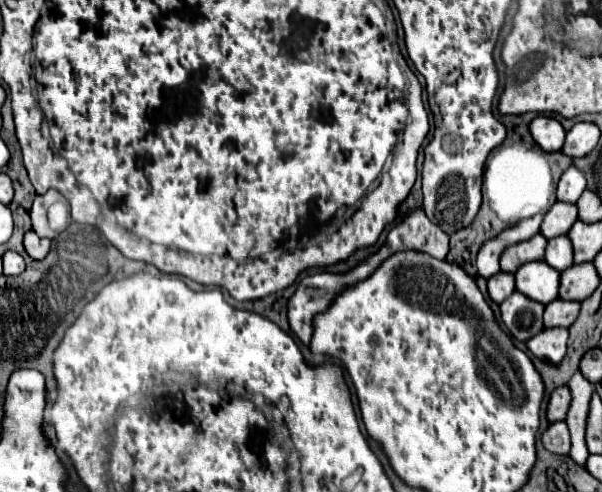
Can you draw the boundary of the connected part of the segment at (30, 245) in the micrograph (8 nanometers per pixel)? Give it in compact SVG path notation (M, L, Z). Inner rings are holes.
M27 231L23 237L23 247L31 259L43 259L49 253L49 239L37 237L35 231Z

